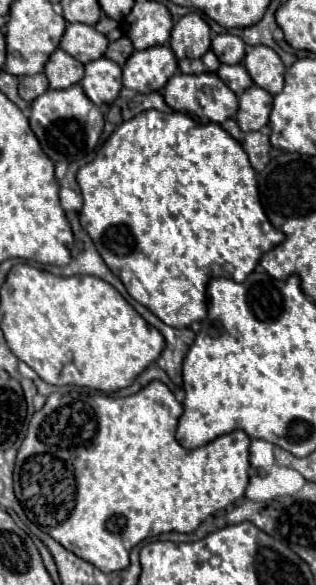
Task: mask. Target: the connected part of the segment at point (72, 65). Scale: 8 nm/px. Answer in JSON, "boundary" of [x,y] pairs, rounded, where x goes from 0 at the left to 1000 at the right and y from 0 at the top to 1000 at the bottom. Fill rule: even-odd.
{"boundary":[[[174,84],[142,111],[142,128],[161,152],[212,152],[263,135],[263,108],[250,108],[199,84]]]}

